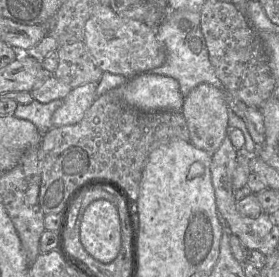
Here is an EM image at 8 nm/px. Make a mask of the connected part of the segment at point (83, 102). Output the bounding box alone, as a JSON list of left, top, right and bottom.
[51,83,97,127]

